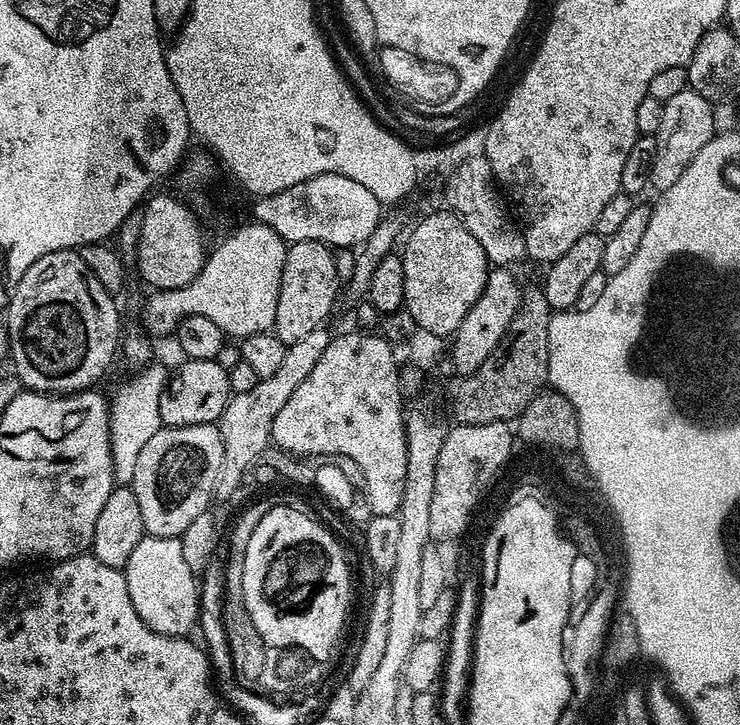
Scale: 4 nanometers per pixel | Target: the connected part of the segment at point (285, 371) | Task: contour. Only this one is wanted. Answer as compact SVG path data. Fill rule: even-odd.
M327 327L314 330L311 334L306 334L302 342L294 342L288 345L286 358L270 378L260 378L259 382L250 390L242 390L235 393L229 399L224 412L219 418L218 427L220 437L224 443L224 457L222 458L222 470L216 479L215 499L228 500L240 488L240 483L244 480L244 475L248 472L248 467L255 465L260 459L260 455L269 447L272 423L282 410L282 406L306 382L306 374L314 370L314 362L326 354L326 346L330 346L333 333Z

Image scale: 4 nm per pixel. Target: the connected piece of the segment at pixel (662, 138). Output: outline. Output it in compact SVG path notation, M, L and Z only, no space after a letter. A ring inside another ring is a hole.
M686 87L682 94L674 94L674 98L664 101L662 110L662 126L656 131L656 145L658 154L654 154L654 174L652 175L651 187L656 190L667 190L678 182L682 170L694 162L698 150L706 146L713 136L717 135L716 116L714 106L702 94Z

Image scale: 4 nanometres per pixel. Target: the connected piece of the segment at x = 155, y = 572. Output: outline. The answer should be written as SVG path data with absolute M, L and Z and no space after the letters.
M144 535L134 546L134 554L130 554L130 562L123 568L126 586L130 590L130 602L134 602L134 610L138 610L138 618L163 636L187 637L191 628L195 629L200 614L200 589L198 576L190 570L186 557L182 554L182 542L175 536Z

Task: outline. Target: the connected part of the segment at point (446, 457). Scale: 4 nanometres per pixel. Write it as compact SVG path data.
M505 421L482 426L453 423L444 433L442 454L434 470L434 494L430 498L430 534L437 545L456 540L468 528L480 491L496 476L496 471L512 456L514 432Z

